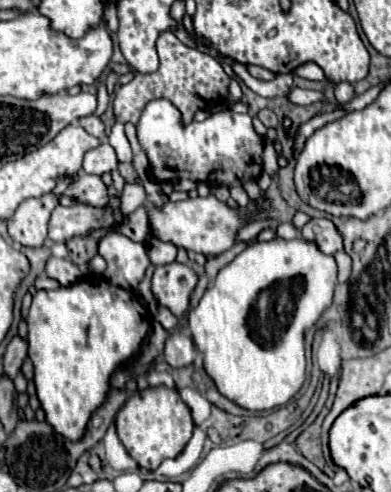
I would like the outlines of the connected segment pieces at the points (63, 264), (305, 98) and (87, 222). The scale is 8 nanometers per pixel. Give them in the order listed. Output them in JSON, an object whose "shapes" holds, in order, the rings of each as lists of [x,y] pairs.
{"shapes":[[[[50,257],[46,263],[46,275],[56,279],[62,287],[68,287],[72,283],[78,283],[84,273],[80,271],[80,267],[76,267],[70,259],[58,259],[58,257]]],[[[292,87],[286,95],[286,99],[294,105],[312,105],[318,101],[324,101],[324,93],[322,91],[310,91],[310,89],[298,89]]],[[[56,205],[48,223],[48,237],[52,241],[68,241],[76,235],[86,235],[90,229],[102,225],[102,209],[88,205],[62,207]]]]}

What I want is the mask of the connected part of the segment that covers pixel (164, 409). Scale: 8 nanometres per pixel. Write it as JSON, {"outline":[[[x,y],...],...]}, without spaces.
{"outline":[[[148,387],[144,391],[136,391],[124,403],[124,407],[116,415],[116,429],[130,457],[142,469],[154,471],[164,459],[174,459],[184,451],[186,443],[192,437],[194,421],[188,405],[182,401],[176,389],[168,391],[168,387]]]}

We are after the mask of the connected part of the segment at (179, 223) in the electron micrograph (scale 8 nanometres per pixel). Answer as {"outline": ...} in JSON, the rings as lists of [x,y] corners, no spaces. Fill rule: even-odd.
{"outline":[[[214,195],[210,197],[196,197],[186,201],[168,201],[162,207],[146,207],[148,213],[148,225],[152,229],[152,235],[164,243],[172,243],[176,247],[184,247],[186,251],[202,253],[202,255],[220,255],[226,249],[234,245],[234,237],[238,229],[244,227],[242,217],[246,213],[252,213],[260,207],[268,207],[268,201],[262,199],[260,203],[252,203],[246,209],[230,209],[222,201],[218,201]]]}

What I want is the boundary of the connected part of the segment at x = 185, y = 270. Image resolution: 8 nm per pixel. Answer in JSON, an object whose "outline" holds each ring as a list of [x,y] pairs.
{"outline":[[[168,263],[154,269],[150,289],[158,305],[170,309],[178,319],[182,319],[182,315],[188,311],[196,281],[198,275],[190,267],[182,263]]]}

